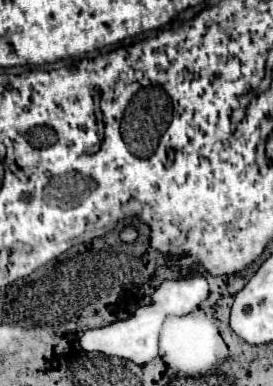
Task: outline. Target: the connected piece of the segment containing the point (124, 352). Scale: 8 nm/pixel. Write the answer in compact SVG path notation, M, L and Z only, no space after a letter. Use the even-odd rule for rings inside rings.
M194 271L190 277L184 277L184 279L178 277L174 281L164 281L152 295L150 305L138 307L134 315L126 321L116 321L102 329L87 330L78 339L79 344L84 351L100 351L104 355L114 355L114 357L144 365L158 355L158 335L160 335L164 319L172 313L180 315L180 313L188 313L196 309L206 299L206 295L208 295L208 283L200 271Z

